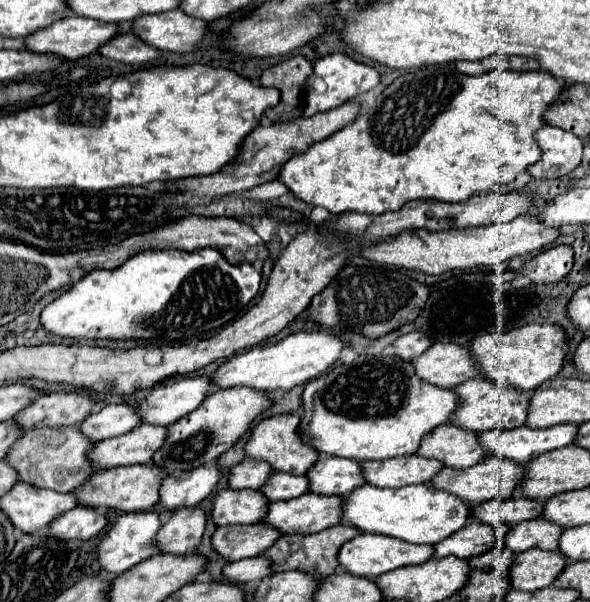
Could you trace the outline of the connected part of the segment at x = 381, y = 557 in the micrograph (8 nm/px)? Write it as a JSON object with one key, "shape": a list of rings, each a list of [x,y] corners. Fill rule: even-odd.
{"shape":[[[360,534],[358,538],[352,538],[350,542],[346,542],[340,552],[338,552],[338,562],[352,574],[356,570],[370,570],[364,572],[364,576],[368,578],[376,578],[384,572],[402,568],[402,566],[410,566],[410,564],[422,564],[426,560],[430,560],[434,556],[434,546],[420,546],[420,544],[410,544],[398,538],[386,538],[380,534]]]}

